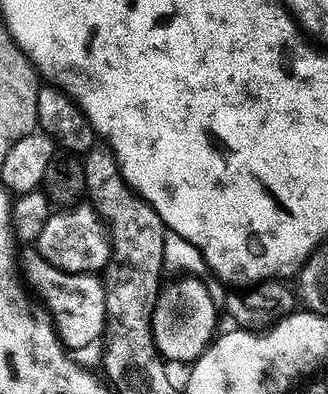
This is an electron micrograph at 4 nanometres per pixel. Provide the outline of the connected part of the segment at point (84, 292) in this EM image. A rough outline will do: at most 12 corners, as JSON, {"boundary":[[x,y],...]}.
{"boundary":[[38,248],[21,259],[60,341],[89,348],[107,328],[107,286],[61,271]]}

